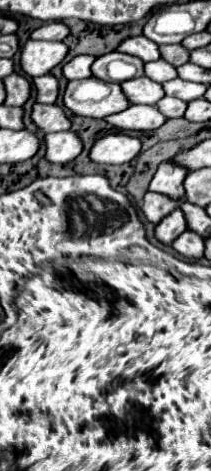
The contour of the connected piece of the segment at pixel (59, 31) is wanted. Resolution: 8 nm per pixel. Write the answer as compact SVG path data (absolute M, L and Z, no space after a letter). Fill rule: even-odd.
M45 23L43 27L39 27L37 31L31 33L31 39L45 39L45 41L63 41L67 35L71 33L71 29L65 23Z

